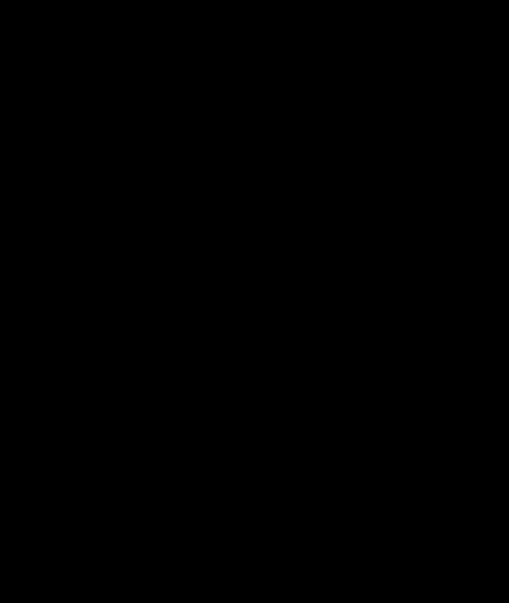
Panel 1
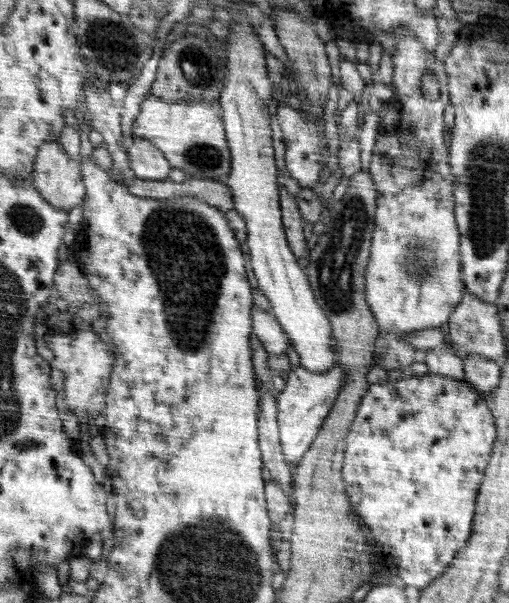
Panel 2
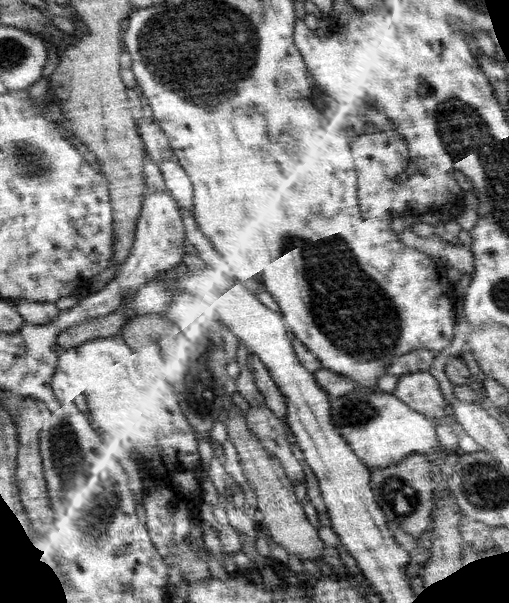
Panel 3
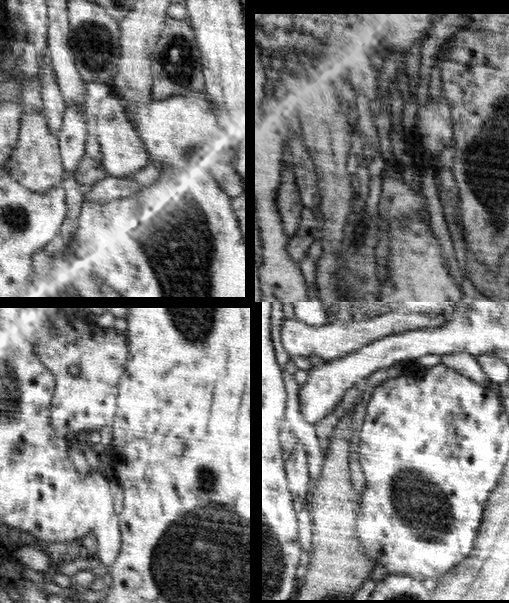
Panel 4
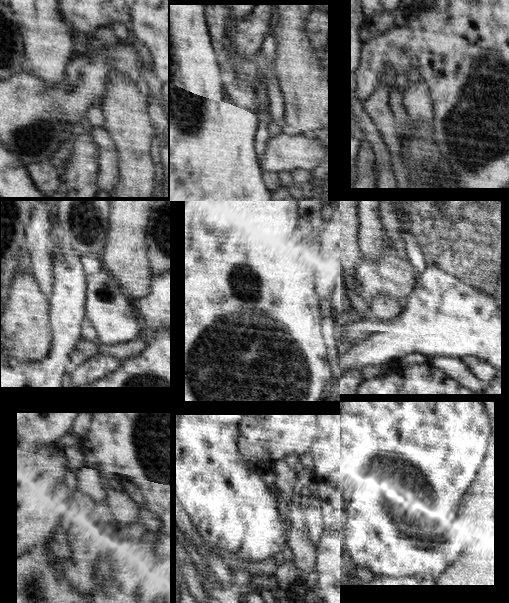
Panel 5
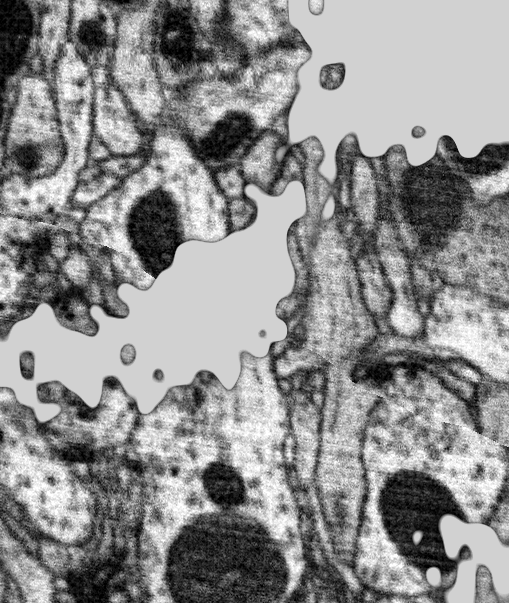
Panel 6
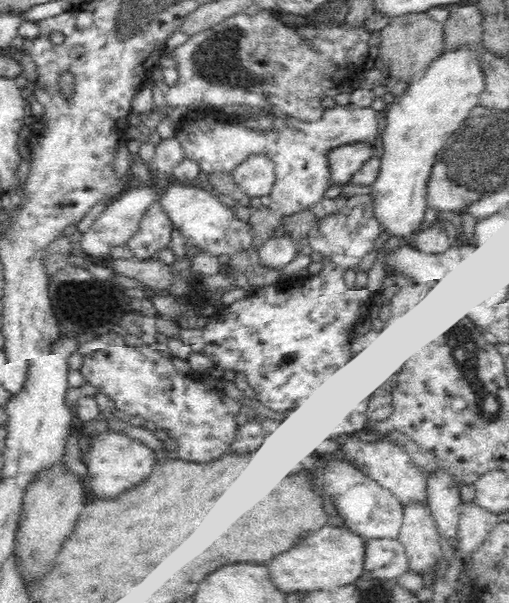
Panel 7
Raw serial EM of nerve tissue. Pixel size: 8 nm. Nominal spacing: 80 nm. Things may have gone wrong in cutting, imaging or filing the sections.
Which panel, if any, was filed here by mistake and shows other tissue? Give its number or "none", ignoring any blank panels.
7

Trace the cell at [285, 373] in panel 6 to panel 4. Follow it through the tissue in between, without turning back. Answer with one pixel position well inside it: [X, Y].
[337, 339]

